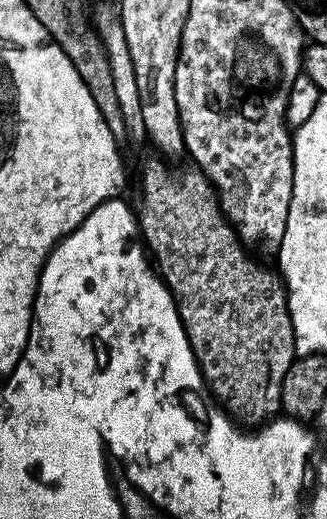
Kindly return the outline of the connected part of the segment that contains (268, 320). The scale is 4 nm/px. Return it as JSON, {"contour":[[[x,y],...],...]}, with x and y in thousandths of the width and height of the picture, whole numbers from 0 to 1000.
{"contour":[[[477,306],[450,310],[431,331],[431,403],[413,408],[431,461],[477,522],[529,565],[639,761],[716,811],[795,821],[862,792],[865,728],[908,686],[872,543],[838,518],[807,516],[749,487],[752,472],[676,407],[661,362],[612,324],[514,324],[502,306]]]}

